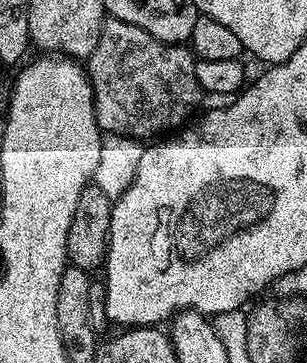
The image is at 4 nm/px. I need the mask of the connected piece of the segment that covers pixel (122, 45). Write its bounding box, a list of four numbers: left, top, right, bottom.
[87,16,203,139]

